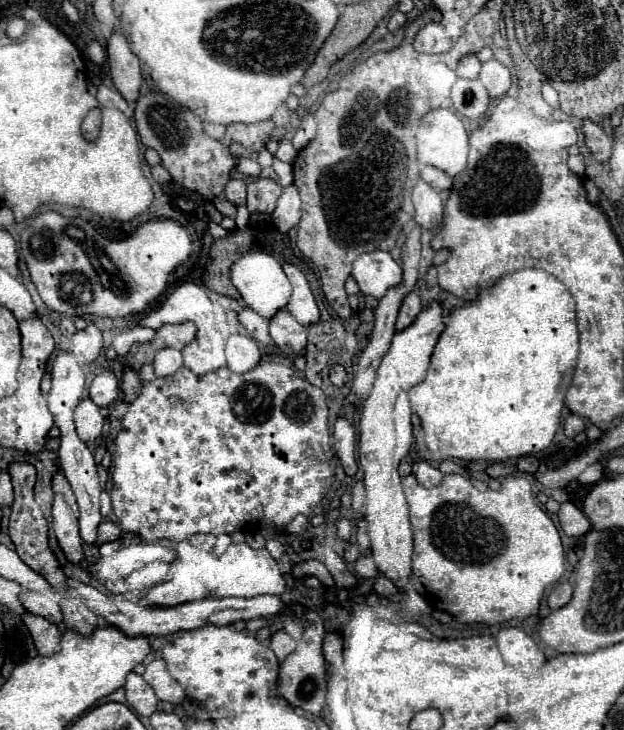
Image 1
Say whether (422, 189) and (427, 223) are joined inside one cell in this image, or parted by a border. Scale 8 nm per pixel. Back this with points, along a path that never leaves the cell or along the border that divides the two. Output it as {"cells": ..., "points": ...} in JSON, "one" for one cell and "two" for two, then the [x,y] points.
{"cells":"one","points":[[425,206]]}

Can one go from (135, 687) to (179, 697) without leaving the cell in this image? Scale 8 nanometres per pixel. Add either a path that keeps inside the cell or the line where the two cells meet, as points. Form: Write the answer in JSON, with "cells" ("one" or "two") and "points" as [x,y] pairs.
{"cells":"two","points":[[140,671],[140,677],[143,677],[144,681],[154,689],[154,693],[156,693],[160,703]]}

